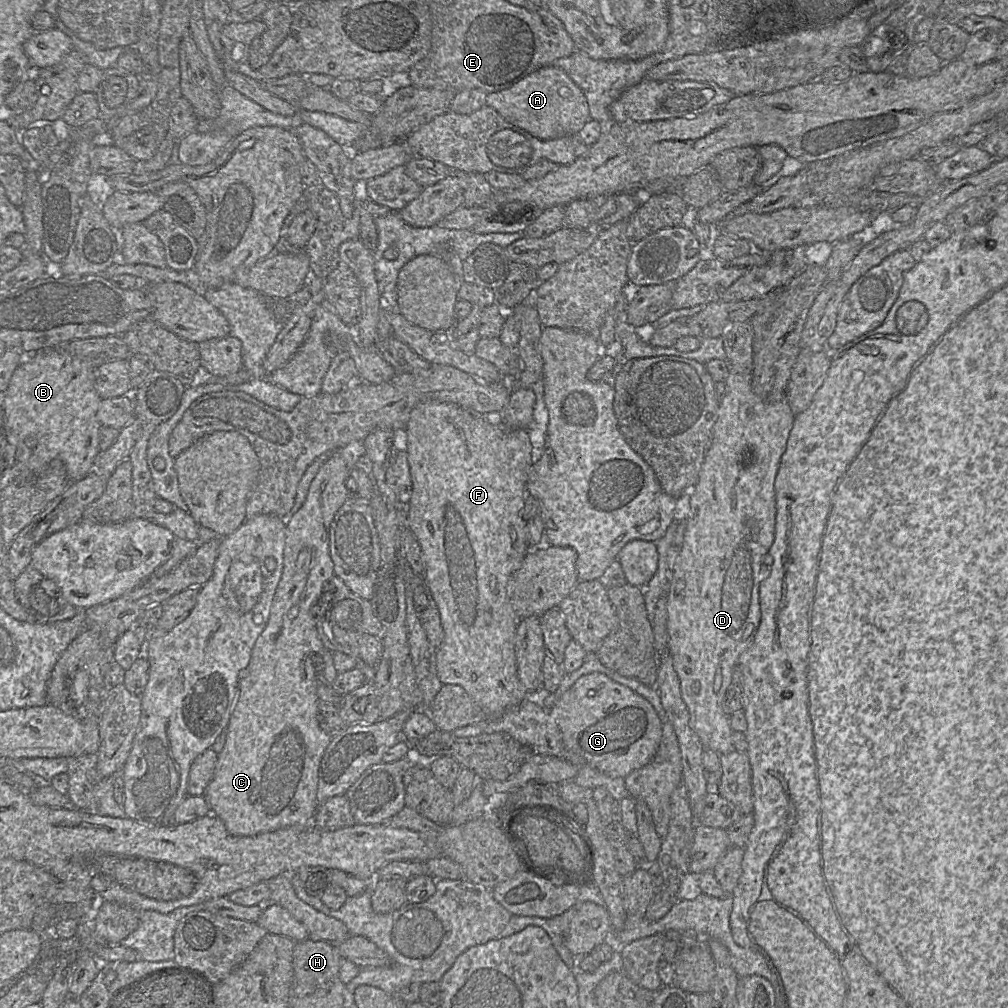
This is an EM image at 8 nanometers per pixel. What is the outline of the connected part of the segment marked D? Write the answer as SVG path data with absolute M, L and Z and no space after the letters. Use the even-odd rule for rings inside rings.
M730 371L725 378L725 384L726 392L718 405L718 415L712 429L711 441L705 454L697 483L691 489L690 508L686 518L684 541L676 564L670 571L666 601L669 653L672 656L674 669L679 677L681 694L689 710L691 725L704 747L717 752L719 755L729 753L734 749L731 738L732 728L729 722L730 715L725 711L724 700L732 681L733 669L738 664L738 658L752 643L760 623L759 585L764 577L763 561L775 536L776 500L774 483L795 417L785 397L780 401L765 401L758 397L752 390L751 379L744 378Z

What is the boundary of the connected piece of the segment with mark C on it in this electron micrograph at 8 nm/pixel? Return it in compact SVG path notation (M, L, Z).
M339 449L331 451L312 480L302 506L286 524L283 570L268 622L254 644L247 668L239 678L225 744L218 754L213 778L203 794L210 814L221 819L228 833L234 836L254 836L291 826L306 827L311 825L318 809L318 772L332 737L321 729L317 719L320 701L314 665L316 654L325 648L310 609L324 583L334 575L334 563L329 552L330 526L336 512L352 495L348 488L349 474L350 468Z

